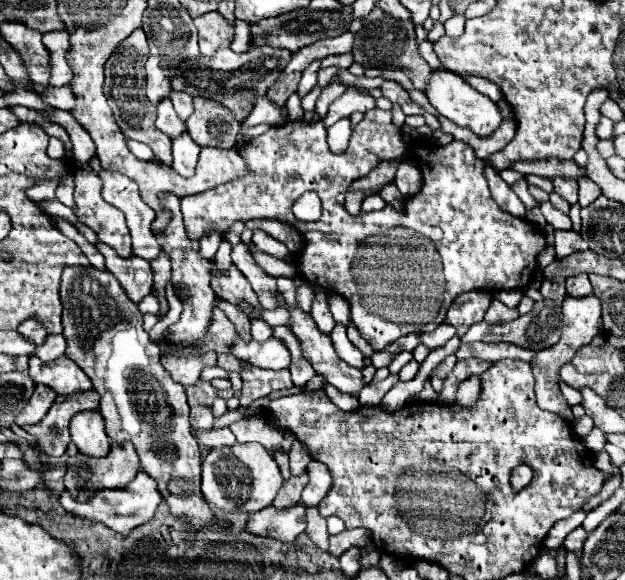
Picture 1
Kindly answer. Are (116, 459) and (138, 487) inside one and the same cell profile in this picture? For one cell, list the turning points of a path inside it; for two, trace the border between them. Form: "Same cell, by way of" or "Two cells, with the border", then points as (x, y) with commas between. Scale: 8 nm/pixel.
Two cells, with the border (92, 493), (101, 488), (113, 489), (125, 487), (138, 474), (138, 471), (141, 470)

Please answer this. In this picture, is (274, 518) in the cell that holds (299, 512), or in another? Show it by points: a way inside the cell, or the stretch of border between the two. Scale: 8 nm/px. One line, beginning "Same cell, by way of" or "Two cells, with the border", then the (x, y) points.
Same cell, by way of (287, 519)

